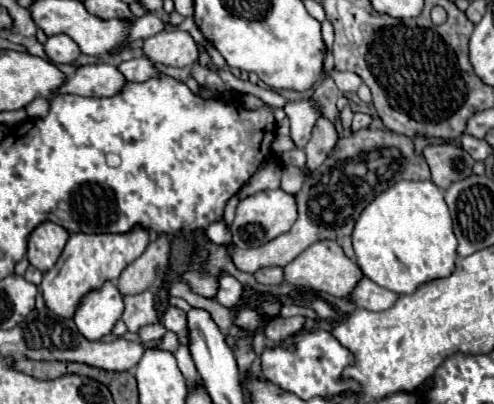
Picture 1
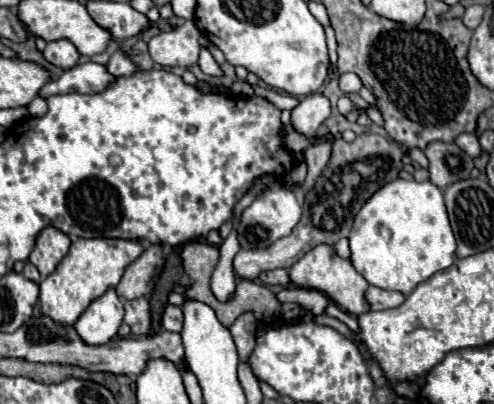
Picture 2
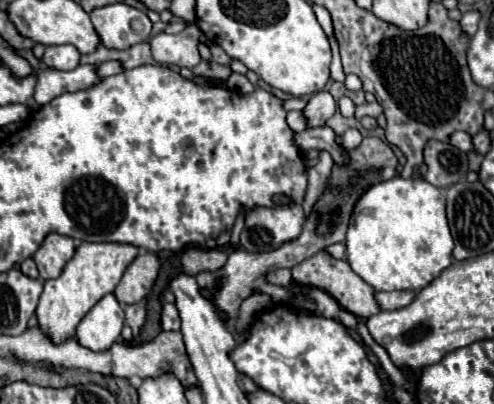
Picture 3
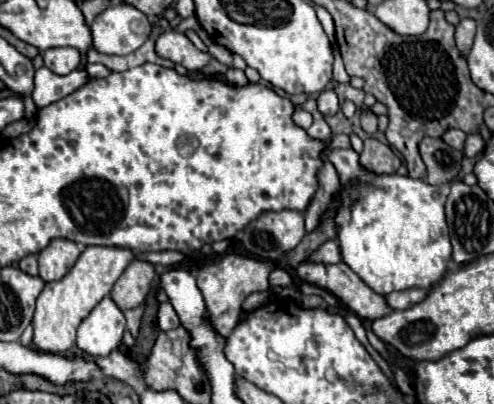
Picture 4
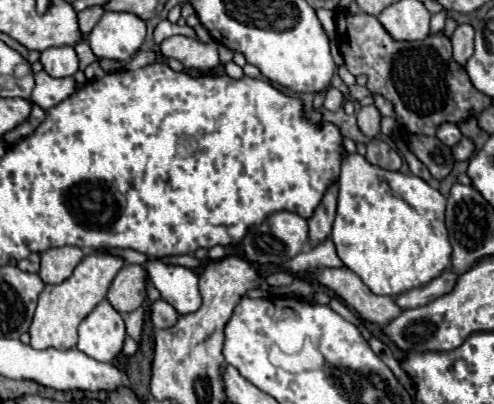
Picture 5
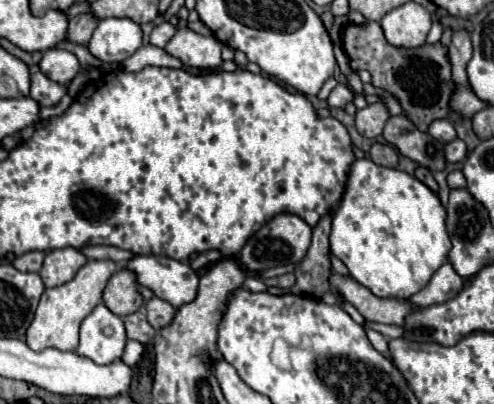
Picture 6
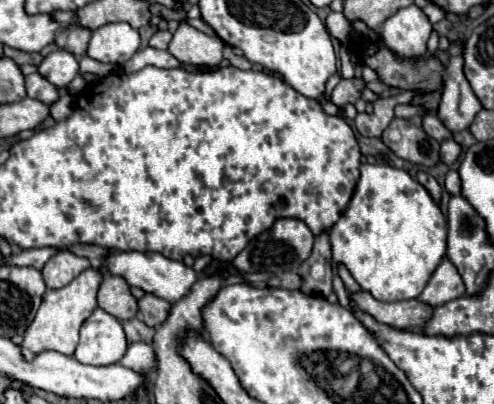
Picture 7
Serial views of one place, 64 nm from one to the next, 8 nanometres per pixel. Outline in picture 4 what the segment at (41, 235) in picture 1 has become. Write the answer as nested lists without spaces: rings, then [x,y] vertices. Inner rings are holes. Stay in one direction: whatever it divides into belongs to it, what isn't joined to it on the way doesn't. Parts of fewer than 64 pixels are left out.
[[[52,240],[40,254],[38,254],[38,264],[40,264],[40,278],[44,282],[56,282],[62,280],[74,262],[80,256],[80,246],[70,242],[70,240]]]

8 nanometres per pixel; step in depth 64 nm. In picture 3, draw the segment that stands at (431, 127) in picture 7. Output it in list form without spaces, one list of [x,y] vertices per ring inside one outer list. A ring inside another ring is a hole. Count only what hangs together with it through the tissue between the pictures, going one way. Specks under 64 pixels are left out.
[[[454,132],[448,140],[450,140],[452,146],[460,148],[462,152],[470,152],[472,150],[472,140],[470,140],[470,136],[466,132]]]

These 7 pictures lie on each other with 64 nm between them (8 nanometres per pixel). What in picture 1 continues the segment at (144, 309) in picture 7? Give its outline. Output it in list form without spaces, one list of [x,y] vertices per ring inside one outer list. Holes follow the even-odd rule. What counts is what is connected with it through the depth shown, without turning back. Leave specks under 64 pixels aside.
[[[170,306],[162,316],[162,324],[166,326],[166,330],[172,330],[178,334],[186,328],[186,312],[176,306]]]

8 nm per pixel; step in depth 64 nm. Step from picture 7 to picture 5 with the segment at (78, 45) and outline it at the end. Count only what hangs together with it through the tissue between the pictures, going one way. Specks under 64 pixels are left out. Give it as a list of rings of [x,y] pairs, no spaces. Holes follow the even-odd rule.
[[[94,6],[94,8],[86,8],[82,12],[78,12],[78,26],[80,26],[80,34],[86,38],[92,28],[96,26],[96,22],[100,20],[100,16],[104,14],[104,8],[100,6]]]

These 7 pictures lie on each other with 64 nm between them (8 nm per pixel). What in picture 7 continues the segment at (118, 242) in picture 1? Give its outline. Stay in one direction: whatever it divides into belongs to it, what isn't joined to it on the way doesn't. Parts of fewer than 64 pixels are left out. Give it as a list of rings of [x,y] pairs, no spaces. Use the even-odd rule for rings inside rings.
[[[88,268],[78,278],[74,278],[68,286],[44,292],[38,314],[34,322],[26,328],[24,340],[20,344],[24,360],[32,360],[32,356],[38,356],[40,352],[46,352],[46,350],[54,350],[66,356],[74,354],[78,346],[78,330],[96,308],[96,292],[98,292],[102,276],[104,274],[98,268]]]

